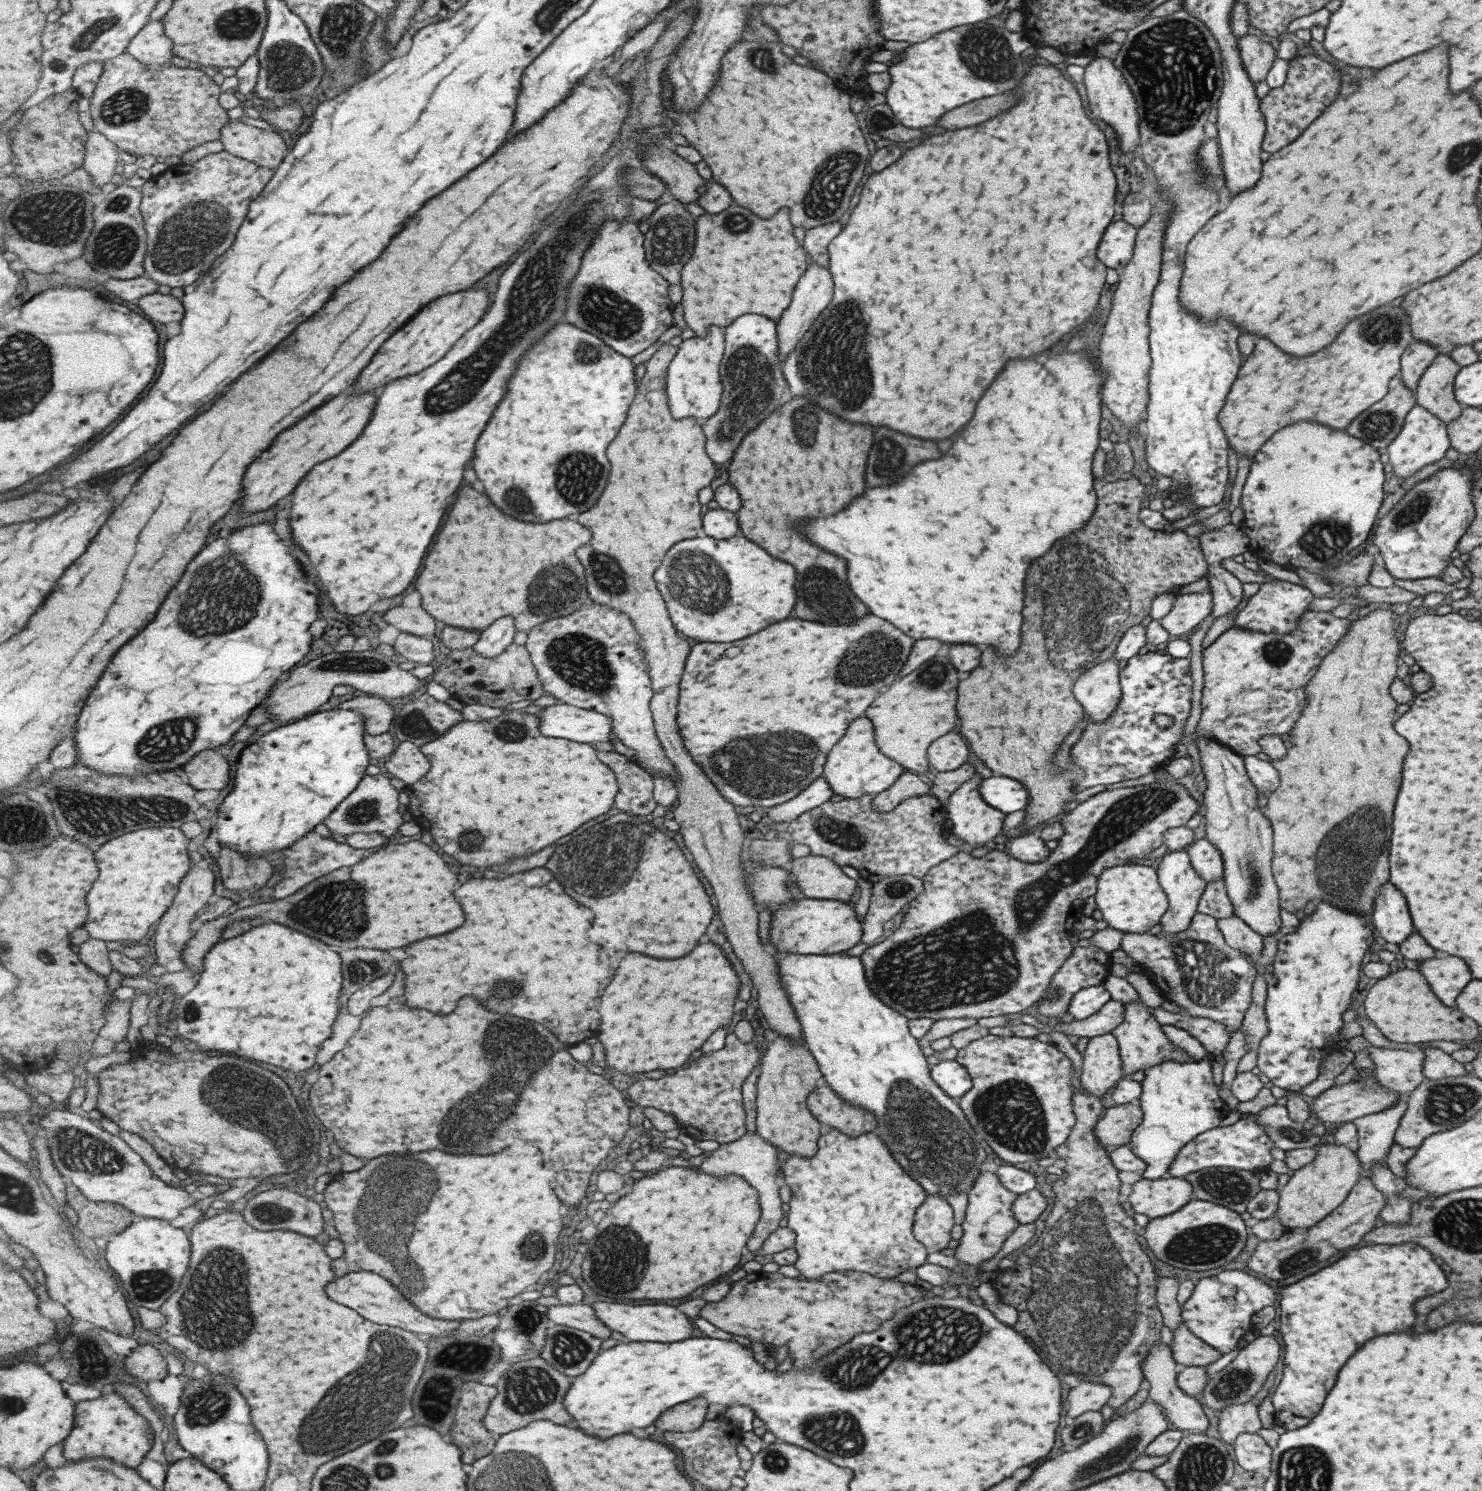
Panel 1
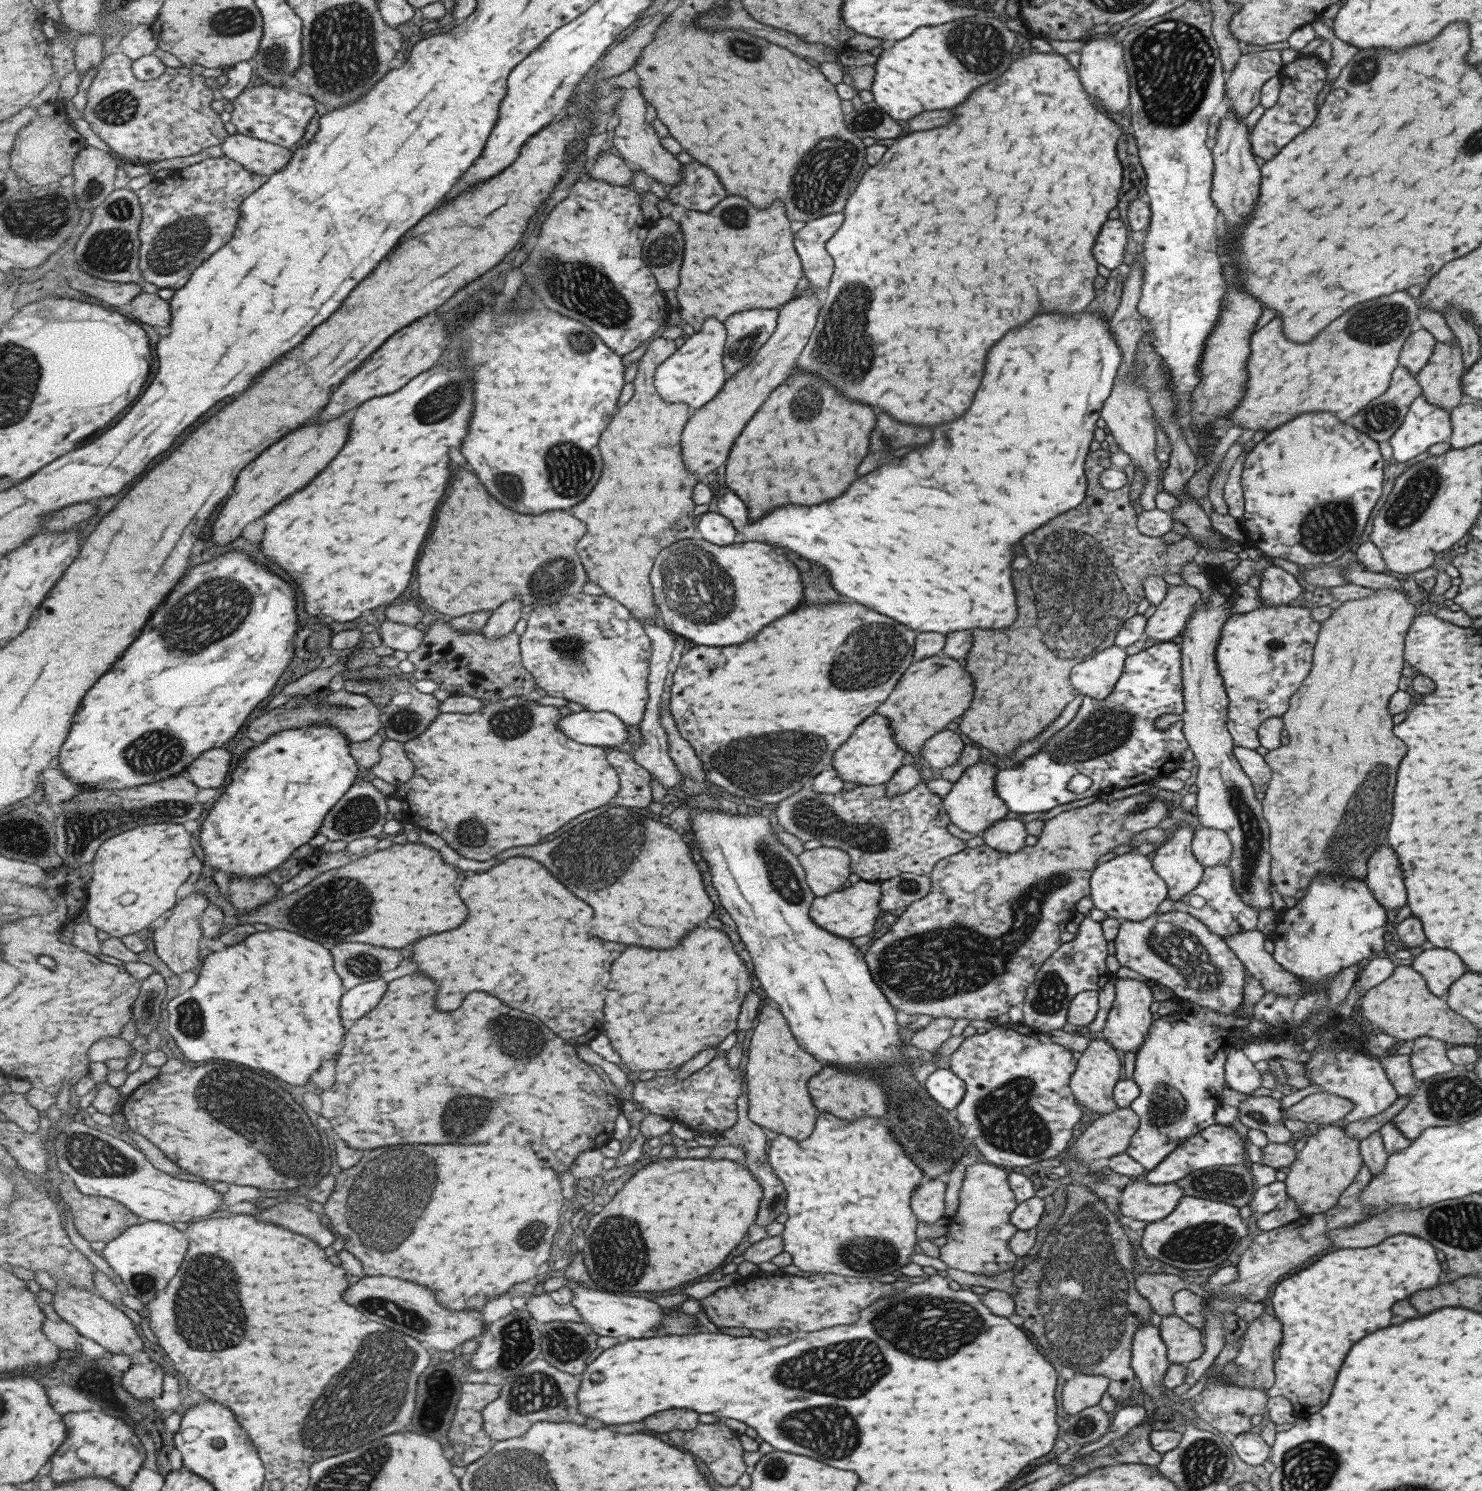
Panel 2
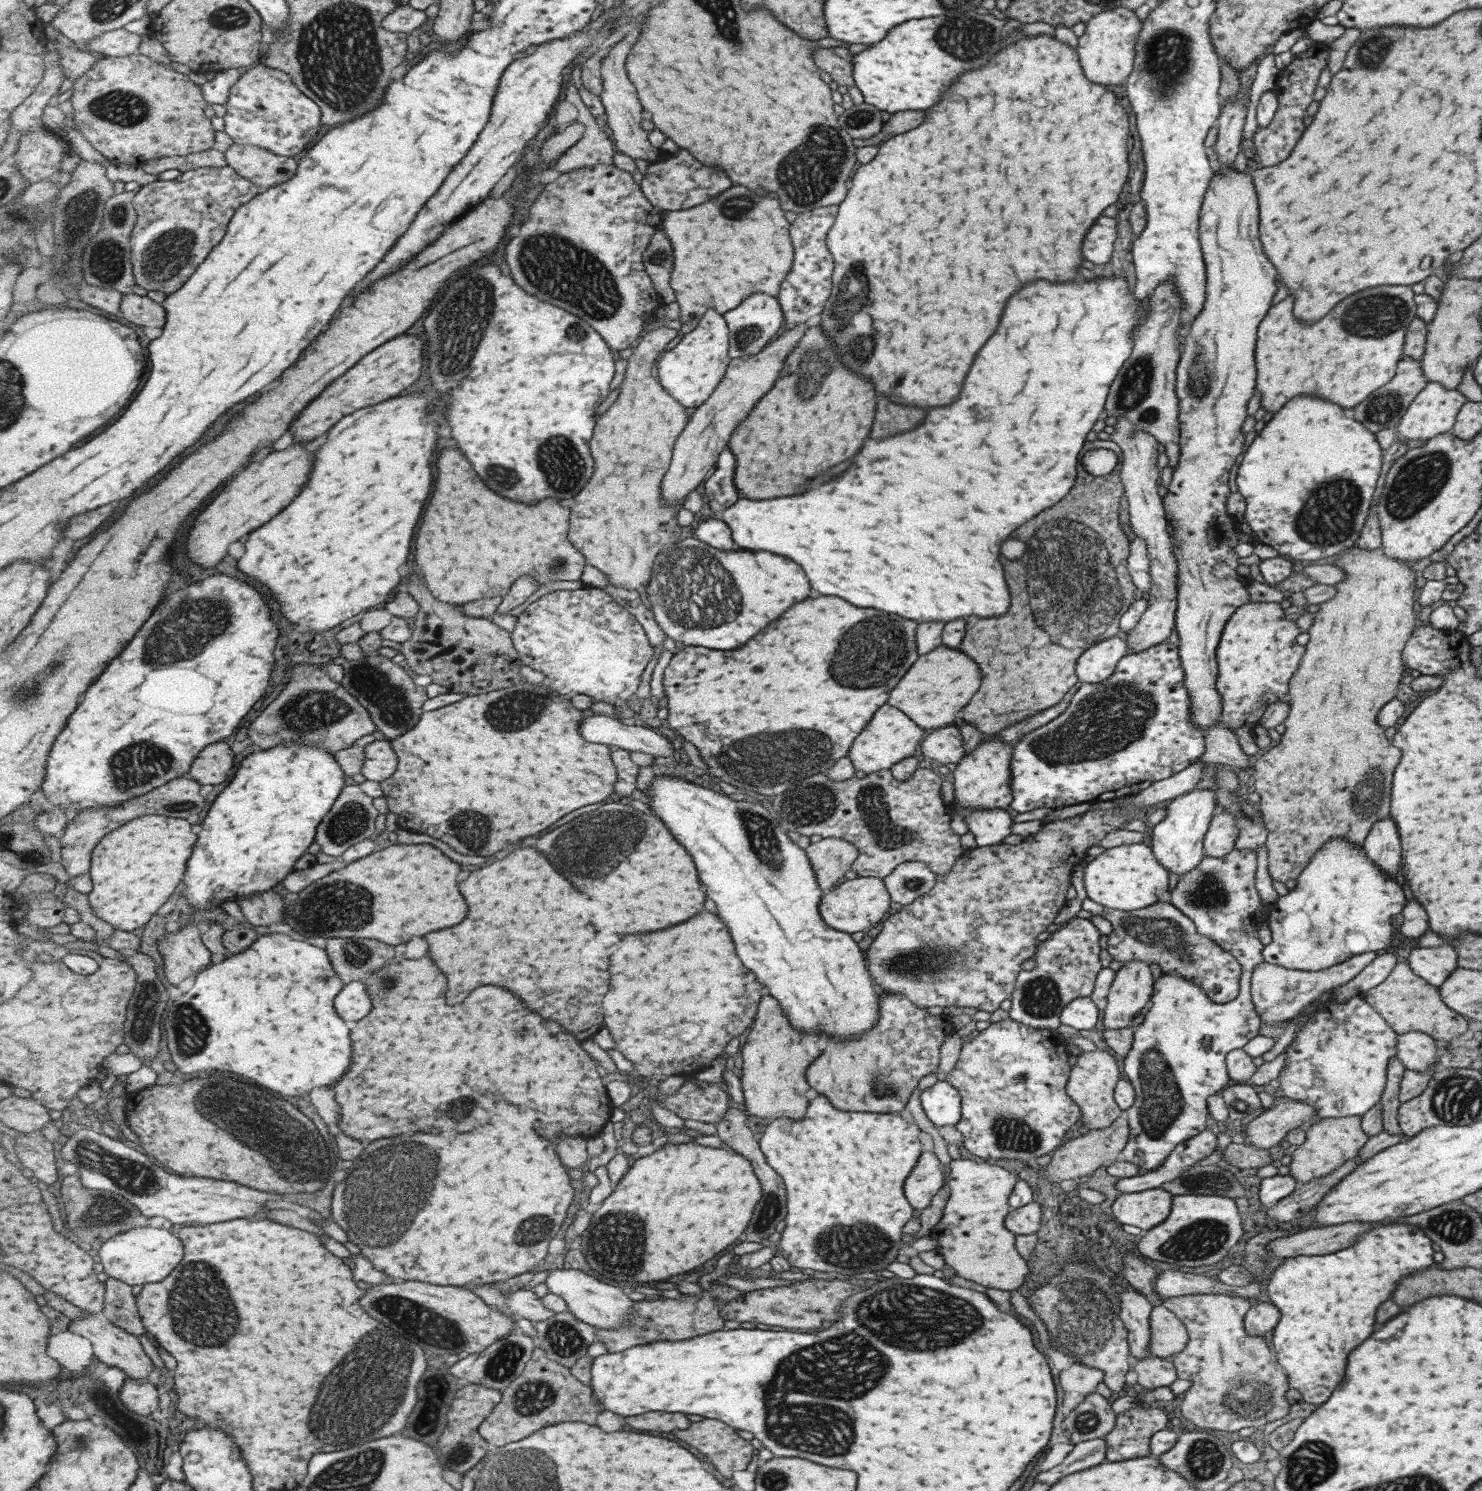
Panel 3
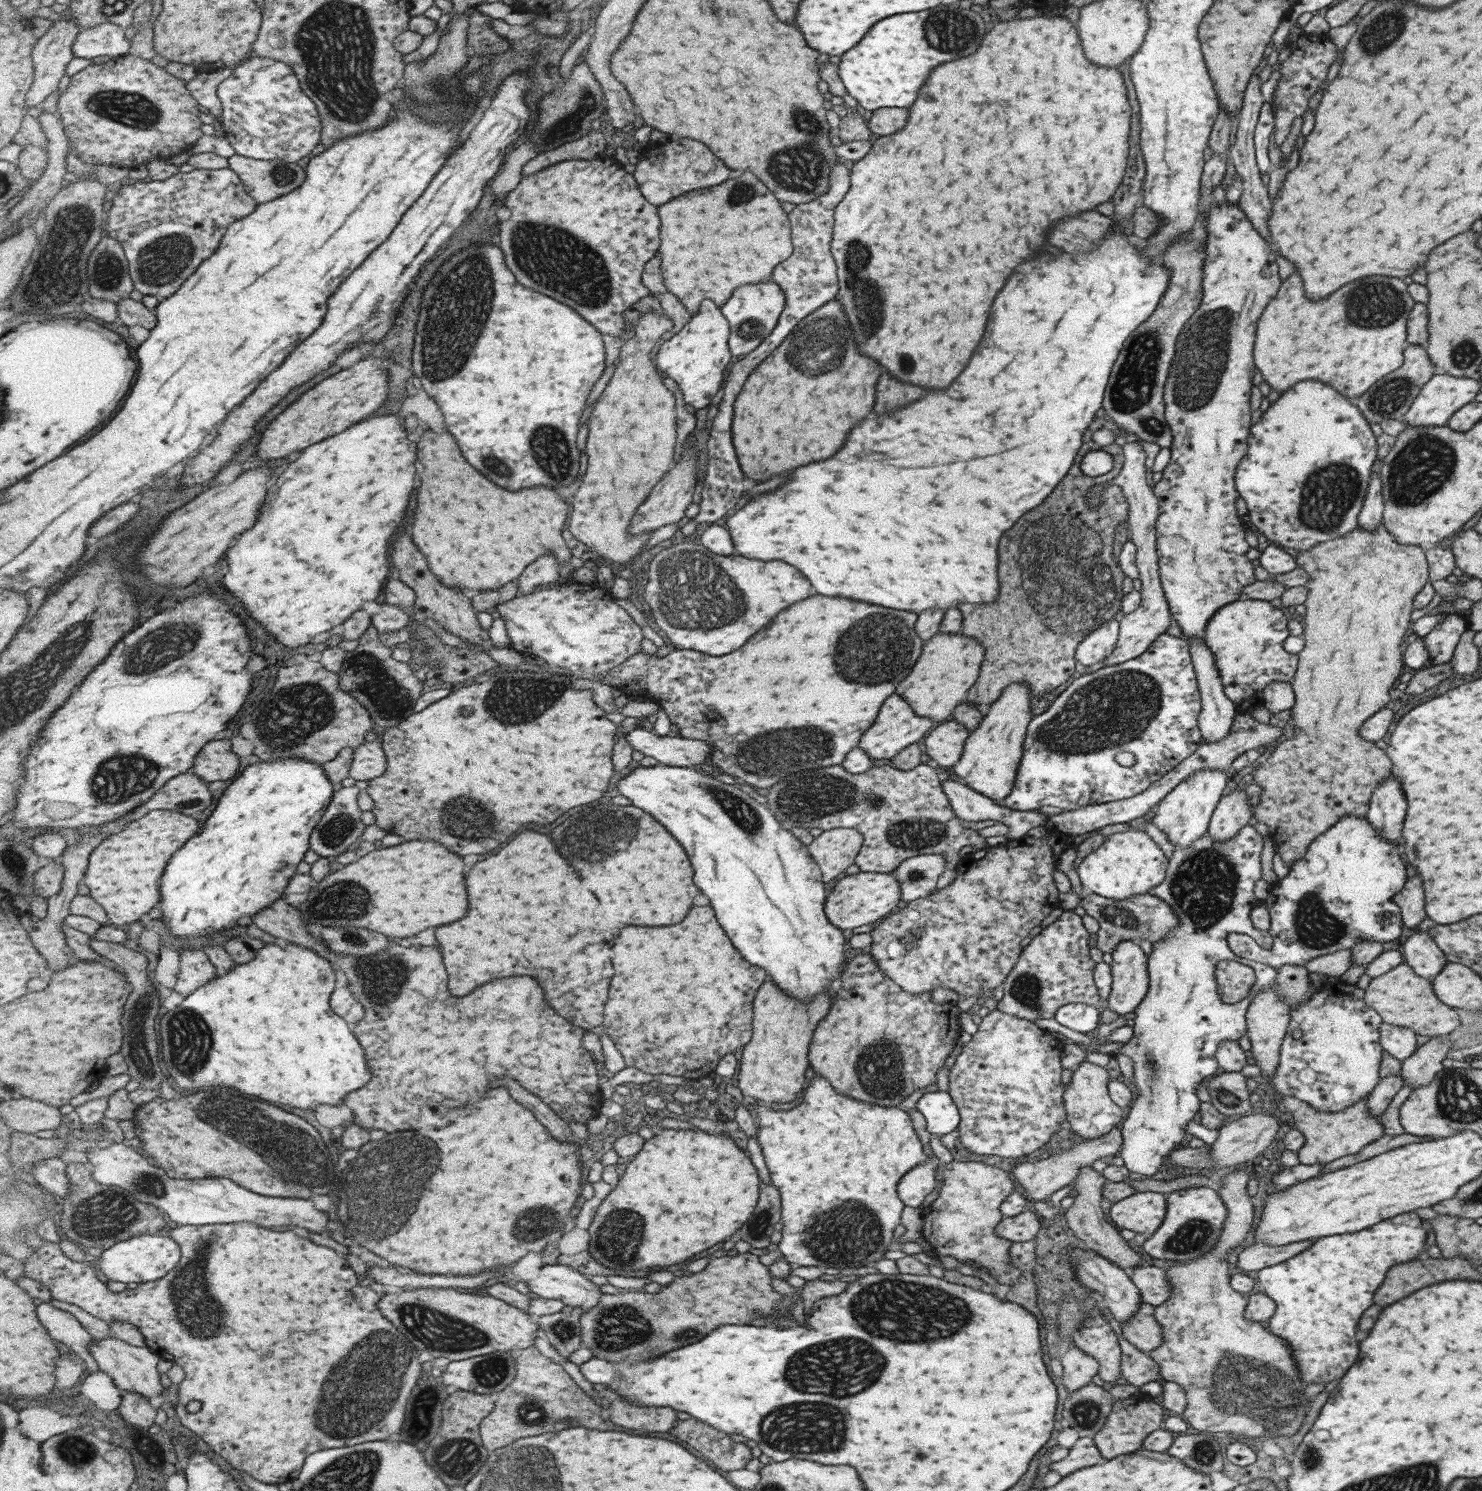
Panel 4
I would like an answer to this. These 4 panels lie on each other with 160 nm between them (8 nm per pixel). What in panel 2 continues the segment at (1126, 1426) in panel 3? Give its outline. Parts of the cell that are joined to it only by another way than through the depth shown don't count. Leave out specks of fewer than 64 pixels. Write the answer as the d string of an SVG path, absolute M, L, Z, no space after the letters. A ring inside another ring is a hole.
M1151 1424L1135 1425L1120 1439L1119 1448L1115 1449L1110 1457L1119 1464L1148 1464L1156 1466L1160 1461L1161 1454L1151 1449L1148 1439Z

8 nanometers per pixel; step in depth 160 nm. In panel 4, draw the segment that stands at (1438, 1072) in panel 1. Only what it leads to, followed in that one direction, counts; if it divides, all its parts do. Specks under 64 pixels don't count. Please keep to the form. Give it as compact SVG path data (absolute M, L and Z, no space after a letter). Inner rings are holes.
M1382 1023L1379 1024L1378 1033L1379 1046L1397 1060L1405 1060L1416 1050L1415 1033L1409 1028Z

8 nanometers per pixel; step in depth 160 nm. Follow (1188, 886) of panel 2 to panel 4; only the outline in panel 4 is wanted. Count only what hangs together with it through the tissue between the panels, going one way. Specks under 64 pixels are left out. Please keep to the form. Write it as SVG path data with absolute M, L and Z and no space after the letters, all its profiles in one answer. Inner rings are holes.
M1203 769L1193 771L1179 781L1153 808L1152 823L1165 832L1172 845L1186 847L1192 840L1199 838L1208 827L1211 813L1221 798L1221 790L1227 785L1224 771Z

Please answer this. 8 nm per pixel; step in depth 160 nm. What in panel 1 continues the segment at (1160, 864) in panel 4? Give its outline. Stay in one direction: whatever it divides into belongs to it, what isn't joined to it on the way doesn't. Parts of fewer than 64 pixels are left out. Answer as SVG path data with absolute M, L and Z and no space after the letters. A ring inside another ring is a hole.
M1129 863L1104 868L1095 881L1093 895L1096 909L1107 927L1122 933L1140 933L1148 931L1160 922L1168 907L1166 894L1162 891L1156 877L1156 870L1150 866Z

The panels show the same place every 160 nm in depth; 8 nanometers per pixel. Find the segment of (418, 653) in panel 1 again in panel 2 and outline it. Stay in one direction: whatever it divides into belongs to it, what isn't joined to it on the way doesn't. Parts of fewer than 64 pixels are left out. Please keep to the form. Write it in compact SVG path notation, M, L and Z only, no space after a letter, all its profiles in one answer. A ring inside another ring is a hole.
M386 618L379 626L384 645L407 654L418 650L425 638L422 627L396 623Z

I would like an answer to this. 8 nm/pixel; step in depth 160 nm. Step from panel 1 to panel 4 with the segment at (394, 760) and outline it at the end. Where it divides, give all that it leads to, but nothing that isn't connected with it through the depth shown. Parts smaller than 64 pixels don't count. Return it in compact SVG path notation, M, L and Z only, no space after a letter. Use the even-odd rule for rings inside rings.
M366 742L355 749L350 777L355 781L378 779L385 774L387 767L387 755L382 743Z

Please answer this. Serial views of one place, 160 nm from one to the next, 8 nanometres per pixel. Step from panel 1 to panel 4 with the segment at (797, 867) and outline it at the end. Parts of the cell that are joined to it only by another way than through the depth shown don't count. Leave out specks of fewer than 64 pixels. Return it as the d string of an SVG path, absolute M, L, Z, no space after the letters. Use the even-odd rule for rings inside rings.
M830 828L812 839L807 845L811 858L819 867L821 882L837 878L841 872L854 863L863 837L852 828Z

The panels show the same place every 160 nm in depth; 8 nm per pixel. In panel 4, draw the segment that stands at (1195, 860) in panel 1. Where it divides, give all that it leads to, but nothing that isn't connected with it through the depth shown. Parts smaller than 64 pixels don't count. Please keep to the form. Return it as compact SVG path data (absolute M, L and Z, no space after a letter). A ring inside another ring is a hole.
M1235 787L1217 801L1206 828L1212 839L1226 841L1252 823L1252 807L1247 799L1244 789Z

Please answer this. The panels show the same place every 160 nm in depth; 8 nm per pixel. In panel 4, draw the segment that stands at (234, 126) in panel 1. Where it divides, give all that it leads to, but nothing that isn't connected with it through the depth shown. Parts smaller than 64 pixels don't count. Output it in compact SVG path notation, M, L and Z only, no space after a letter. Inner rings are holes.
M241 154L229 159L230 167L242 177L246 191L258 202L265 204L297 190L306 182L303 163L283 160L257 160Z

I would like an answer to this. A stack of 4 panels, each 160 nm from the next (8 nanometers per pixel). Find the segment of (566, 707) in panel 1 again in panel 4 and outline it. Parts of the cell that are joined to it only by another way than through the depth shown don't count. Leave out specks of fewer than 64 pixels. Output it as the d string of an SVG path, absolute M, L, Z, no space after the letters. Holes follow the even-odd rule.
M631 723L624 726L625 738L635 750L655 758L659 763L671 766L701 766L712 758L711 744L705 740L654 735L644 729L637 729Z

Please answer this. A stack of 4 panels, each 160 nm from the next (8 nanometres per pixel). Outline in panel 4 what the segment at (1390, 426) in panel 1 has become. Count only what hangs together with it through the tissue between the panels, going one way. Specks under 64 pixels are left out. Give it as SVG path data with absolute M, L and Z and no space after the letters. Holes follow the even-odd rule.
M1407 345L1403 351L1403 362L1395 369L1375 381L1362 395L1356 407L1367 422L1379 423L1383 419L1400 420L1410 407L1415 395L1431 376L1437 373L1429 355L1422 345Z

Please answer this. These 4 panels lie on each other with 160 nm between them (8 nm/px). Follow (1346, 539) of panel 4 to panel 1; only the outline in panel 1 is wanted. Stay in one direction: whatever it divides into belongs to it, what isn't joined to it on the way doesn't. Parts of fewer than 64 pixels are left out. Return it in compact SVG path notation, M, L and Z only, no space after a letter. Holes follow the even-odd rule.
M1375 609L1361 616L1353 618L1350 625L1346 628L1343 636L1338 643L1321 659L1316 672L1305 685L1304 696L1307 696L1306 703L1300 708L1301 714L1297 717L1297 722L1292 724L1288 732L1291 746L1287 748L1287 754L1279 760L1270 761L1271 766L1279 772L1279 788L1271 792L1265 806L1260 808L1263 816L1270 822L1272 828L1272 857L1270 867L1274 878L1274 883L1278 888L1278 901L1280 908L1287 912L1294 913L1296 910L1302 910L1307 902L1327 901L1334 907L1345 909L1346 911L1355 911L1364 916L1366 923L1372 924L1371 912L1375 890L1389 880L1389 870L1387 870L1387 844L1391 840L1391 810L1393 810L1393 800L1401 782L1401 764L1403 756L1407 754L1407 740L1399 738L1399 734L1393 732L1393 720L1395 720L1395 700L1389 696L1387 688L1395 678L1397 668L1397 658L1402 653L1400 637L1395 637L1399 618L1391 609Z

